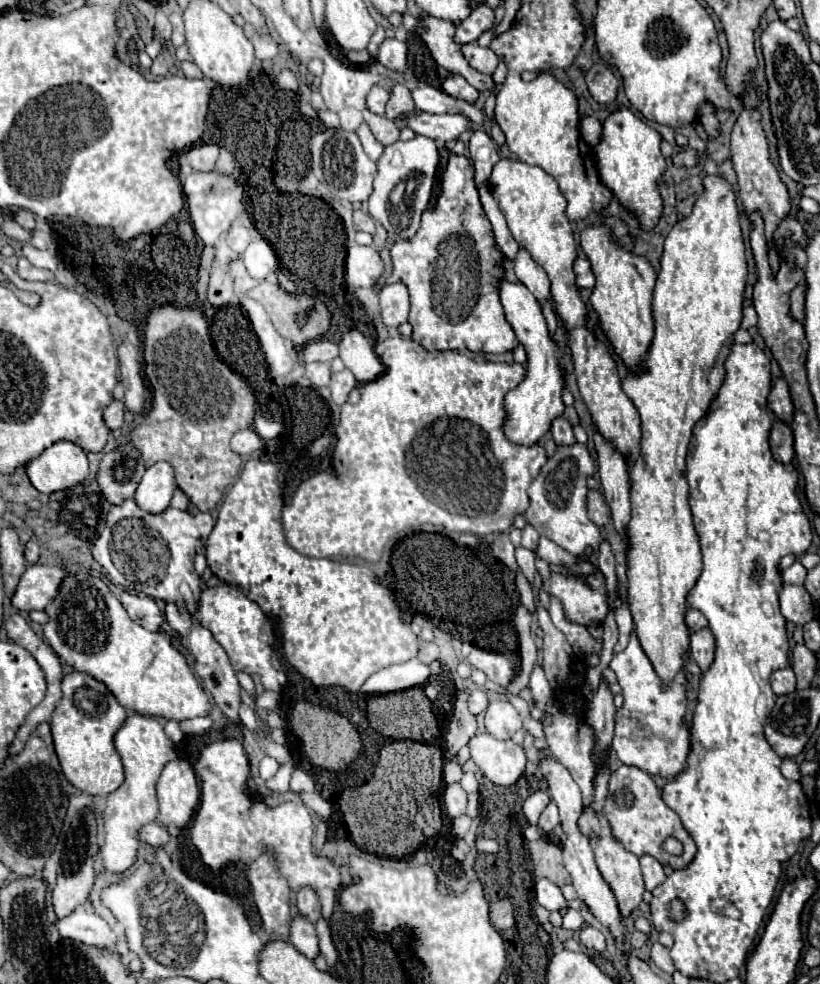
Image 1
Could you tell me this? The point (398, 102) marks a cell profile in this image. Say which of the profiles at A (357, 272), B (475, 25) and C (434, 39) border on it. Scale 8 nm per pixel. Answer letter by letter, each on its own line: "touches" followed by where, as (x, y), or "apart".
A: apart
B: apart
C: apart

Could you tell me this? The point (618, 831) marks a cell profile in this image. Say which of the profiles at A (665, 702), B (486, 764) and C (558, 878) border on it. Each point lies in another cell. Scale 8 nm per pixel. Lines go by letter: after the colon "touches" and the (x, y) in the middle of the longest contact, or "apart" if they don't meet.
A: touches (639, 768)
B: apart
C: apart

